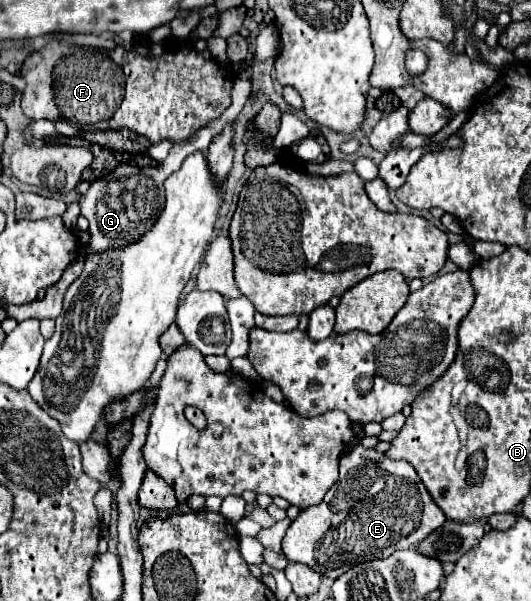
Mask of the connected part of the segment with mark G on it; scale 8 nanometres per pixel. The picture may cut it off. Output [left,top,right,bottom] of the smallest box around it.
[81,80,251,254]

